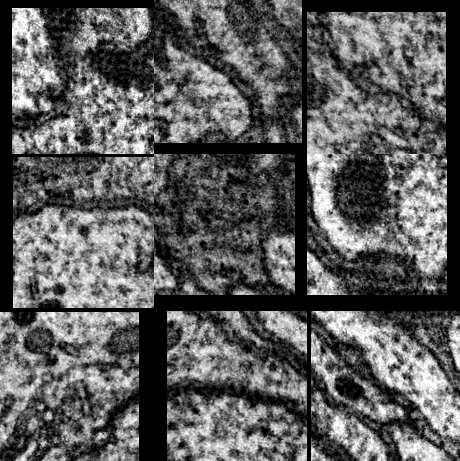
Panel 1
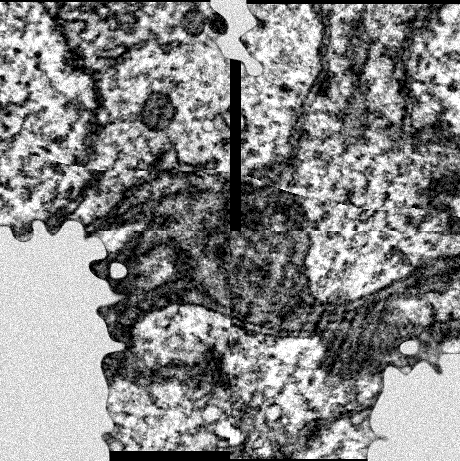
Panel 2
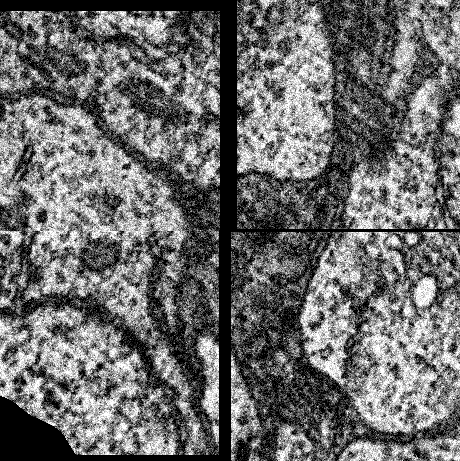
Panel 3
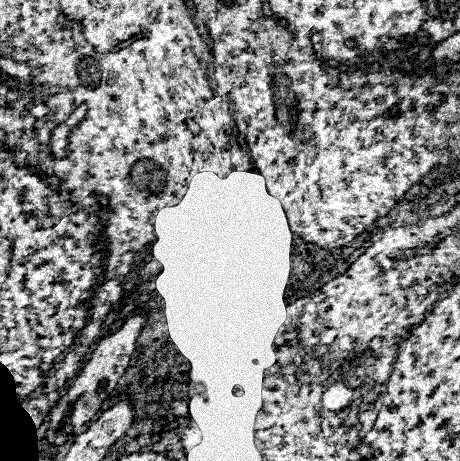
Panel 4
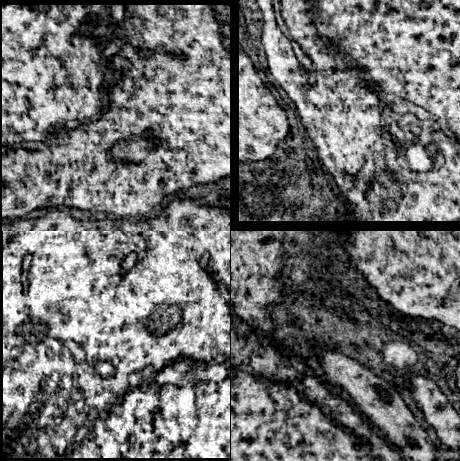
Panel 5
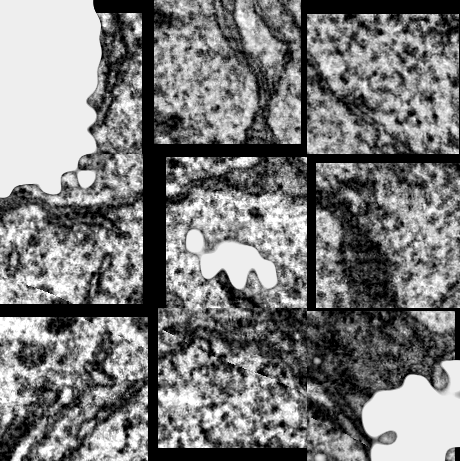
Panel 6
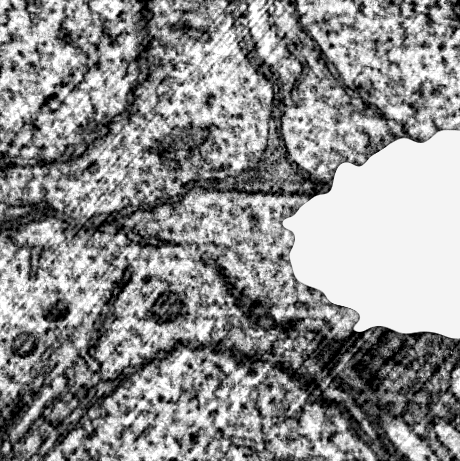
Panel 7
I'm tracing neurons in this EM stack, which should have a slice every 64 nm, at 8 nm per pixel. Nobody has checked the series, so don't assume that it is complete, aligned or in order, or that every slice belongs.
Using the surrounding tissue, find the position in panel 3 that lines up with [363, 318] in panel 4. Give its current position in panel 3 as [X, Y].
[392, 215]

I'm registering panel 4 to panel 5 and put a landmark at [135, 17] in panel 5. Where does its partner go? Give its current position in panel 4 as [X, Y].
[431, 97]

